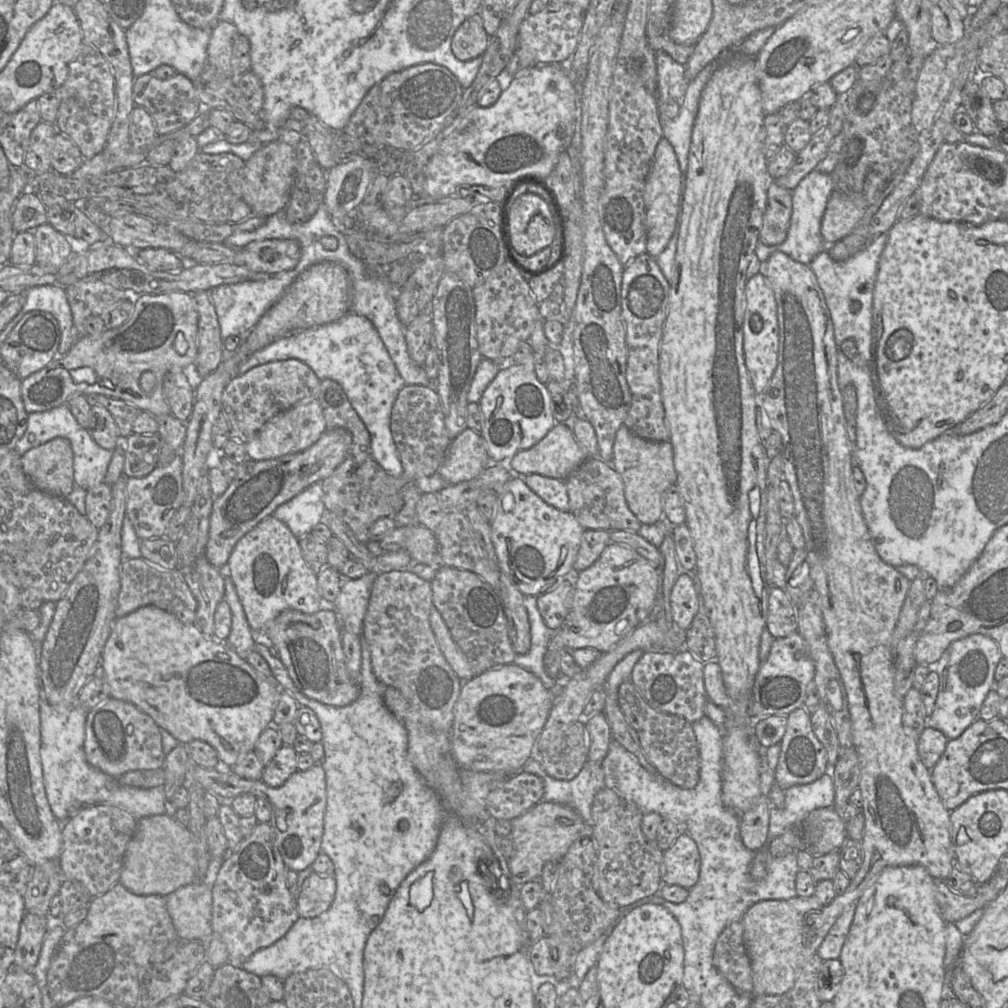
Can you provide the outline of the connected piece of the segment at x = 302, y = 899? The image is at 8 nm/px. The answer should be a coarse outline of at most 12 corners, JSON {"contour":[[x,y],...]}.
{"contour":[[312,871],[295,896],[299,917],[327,911],[334,876]]}

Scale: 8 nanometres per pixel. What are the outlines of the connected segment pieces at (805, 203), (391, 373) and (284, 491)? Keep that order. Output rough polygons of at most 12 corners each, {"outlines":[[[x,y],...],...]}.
{"outlines":[[[813,170],[792,194],[787,237],[757,243],[746,272],[760,273],[774,252],[809,265],[827,251],[821,222],[832,176]],[[348,313],[249,356],[304,362],[334,380],[370,434],[371,457],[404,469],[391,413],[406,384],[373,323]],[[344,428],[308,449],[239,464],[213,501],[206,558],[220,569],[277,507],[344,461]]]}

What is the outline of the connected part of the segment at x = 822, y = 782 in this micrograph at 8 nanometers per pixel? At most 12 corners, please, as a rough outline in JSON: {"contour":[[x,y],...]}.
{"contour":[[833,767],[785,790],[770,806],[768,842],[799,827],[812,810],[834,806]]}

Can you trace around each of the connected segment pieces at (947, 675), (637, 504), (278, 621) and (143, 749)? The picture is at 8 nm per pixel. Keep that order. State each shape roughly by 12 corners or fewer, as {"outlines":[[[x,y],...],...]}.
{"outlines":[[[972,634],[938,662],[925,727],[958,738],[979,718],[1002,659]],[[622,425],[611,464],[642,524],[677,481],[671,442]],[[334,609],[285,610],[264,631],[295,687],[354,702]],[[110,696],[88,712],[88,764],[115,778],[162,768],[155,721]]]}

